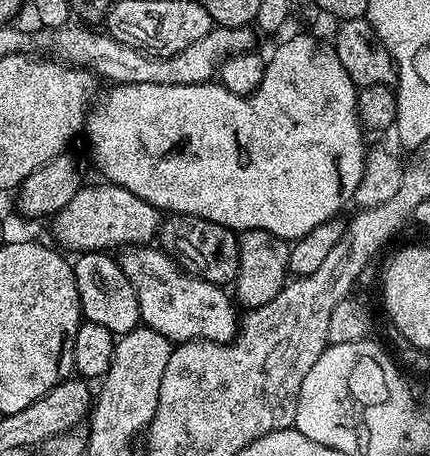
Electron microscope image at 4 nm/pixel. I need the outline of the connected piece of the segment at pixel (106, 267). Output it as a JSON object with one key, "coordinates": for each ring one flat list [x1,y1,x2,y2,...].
{"coordinates":[[108,251,80,253,72,261,73,273,79,290,82,317,91,322,99,322,99,326,107,326,114,337,120,338,139,327,141,311,135,286,131,286,127,274,123,274,120,263,109,256,112,255]]}

